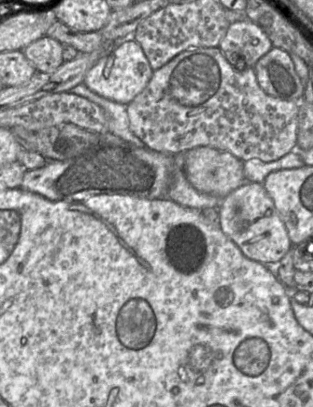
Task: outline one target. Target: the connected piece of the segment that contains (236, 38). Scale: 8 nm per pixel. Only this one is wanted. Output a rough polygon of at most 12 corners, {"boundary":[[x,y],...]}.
{"boundary":[[230,23],[218,47],[235,69],[254,68],[273,44],[258,24]]}

